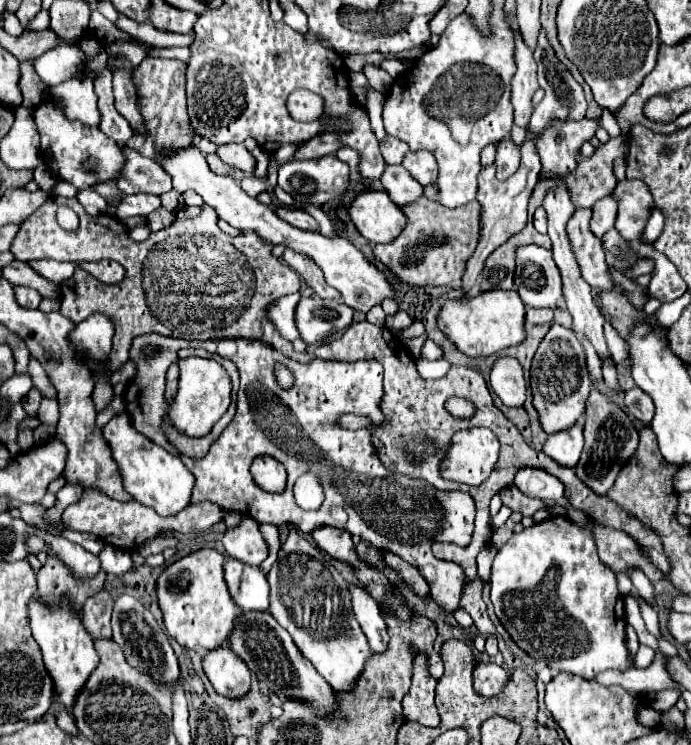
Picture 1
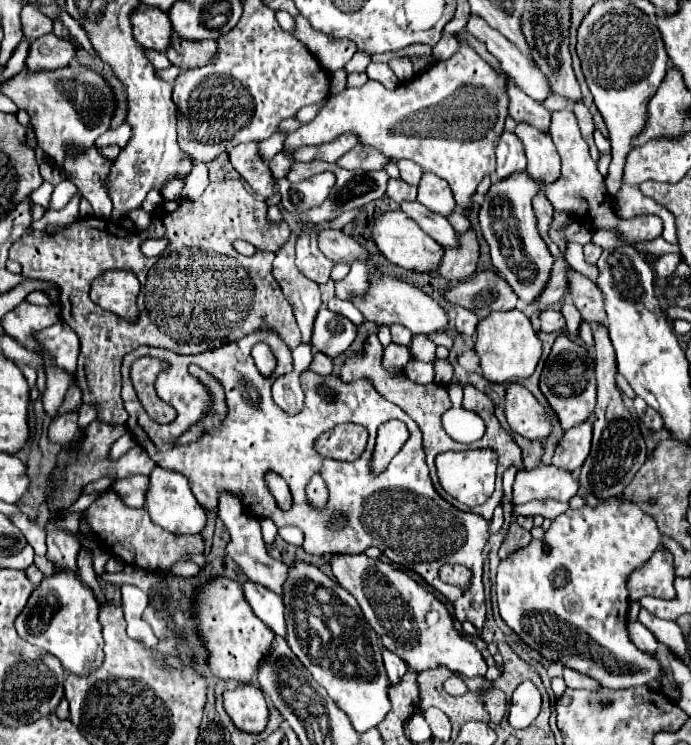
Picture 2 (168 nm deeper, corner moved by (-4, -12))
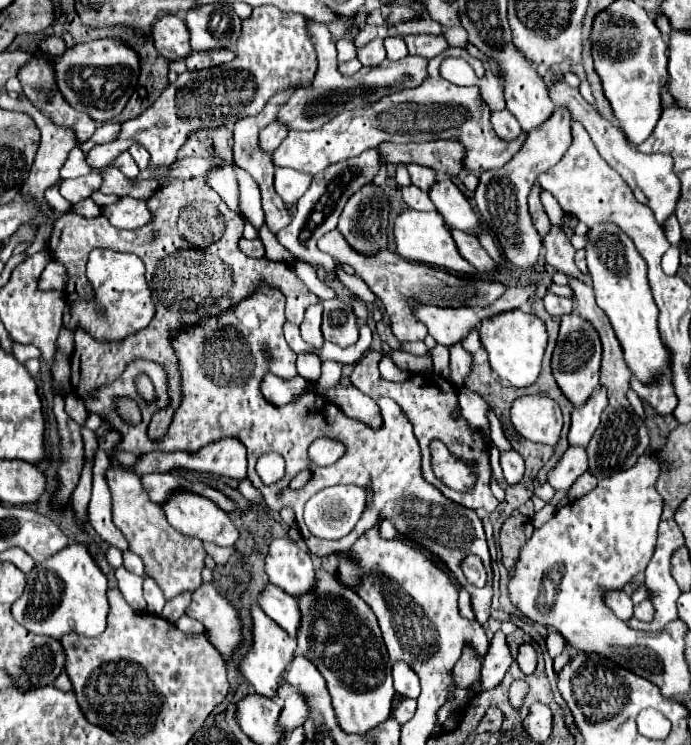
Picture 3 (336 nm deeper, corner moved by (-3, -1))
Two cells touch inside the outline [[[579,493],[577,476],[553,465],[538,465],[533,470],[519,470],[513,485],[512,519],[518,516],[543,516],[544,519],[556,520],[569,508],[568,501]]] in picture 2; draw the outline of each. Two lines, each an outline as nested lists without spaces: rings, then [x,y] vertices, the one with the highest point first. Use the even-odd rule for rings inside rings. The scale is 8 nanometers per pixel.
[[[538,465],[533,470],[519,470],[513,485],[513,505],[535,500],[568,503],[579,493],[577,476],[553,465]]]
[[[535,500],[525,504],[513,505],[512,519],[518,516],[543,516],[544,519],[556,520],[560,514],[566,512],[569,506],[568,503],[556,502],[554,500]]]

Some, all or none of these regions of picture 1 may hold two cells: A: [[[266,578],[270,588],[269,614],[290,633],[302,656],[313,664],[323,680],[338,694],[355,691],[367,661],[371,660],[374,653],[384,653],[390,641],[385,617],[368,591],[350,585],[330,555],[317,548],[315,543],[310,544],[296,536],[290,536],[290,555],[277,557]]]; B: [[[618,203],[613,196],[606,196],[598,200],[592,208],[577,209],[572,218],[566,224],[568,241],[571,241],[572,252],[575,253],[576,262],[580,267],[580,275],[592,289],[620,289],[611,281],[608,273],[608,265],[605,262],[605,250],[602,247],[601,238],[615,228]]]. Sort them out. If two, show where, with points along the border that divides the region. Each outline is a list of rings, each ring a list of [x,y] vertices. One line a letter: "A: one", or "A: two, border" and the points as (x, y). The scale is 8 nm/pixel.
A: two, border (351, 585), (348, 590), (352, 613), (369, 646), (375, 652)
B: two, border (591, 209), (589, 227), (600, 239)

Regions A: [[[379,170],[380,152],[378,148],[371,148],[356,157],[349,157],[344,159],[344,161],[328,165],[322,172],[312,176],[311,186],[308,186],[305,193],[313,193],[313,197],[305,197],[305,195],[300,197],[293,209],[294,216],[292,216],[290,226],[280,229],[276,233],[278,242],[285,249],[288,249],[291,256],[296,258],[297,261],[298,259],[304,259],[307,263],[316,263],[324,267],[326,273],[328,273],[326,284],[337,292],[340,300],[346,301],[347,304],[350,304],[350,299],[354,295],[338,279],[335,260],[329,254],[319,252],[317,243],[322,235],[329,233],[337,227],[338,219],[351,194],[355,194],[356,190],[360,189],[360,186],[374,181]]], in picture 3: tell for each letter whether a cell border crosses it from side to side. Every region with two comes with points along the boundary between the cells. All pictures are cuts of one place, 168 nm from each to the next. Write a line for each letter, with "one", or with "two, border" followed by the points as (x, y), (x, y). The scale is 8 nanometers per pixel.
A: one

